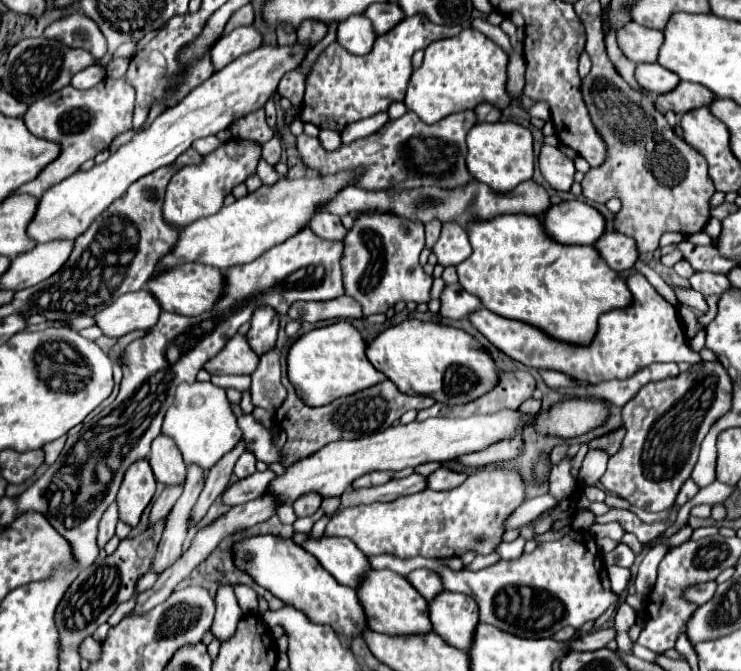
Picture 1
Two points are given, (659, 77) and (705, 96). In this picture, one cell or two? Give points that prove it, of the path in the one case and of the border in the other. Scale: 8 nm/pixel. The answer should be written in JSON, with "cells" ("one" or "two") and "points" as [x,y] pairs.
{"cells":"two","points":[[655,97],[662,96],[671,93],[672,91],[675,91],[676,87],[679,87],[681,81]]}

